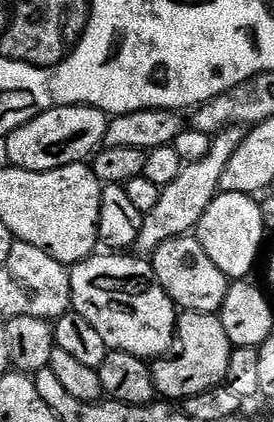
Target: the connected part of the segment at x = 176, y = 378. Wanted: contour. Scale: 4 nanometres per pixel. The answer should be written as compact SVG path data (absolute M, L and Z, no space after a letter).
M184 313L177 324L177 338L181 356L167 370L156 367L152 369L156 393L165 400L179 397L182 399L185 389L188 389L190 395L196 395L218 385L226 377L233 351L224 324L215 314Z

